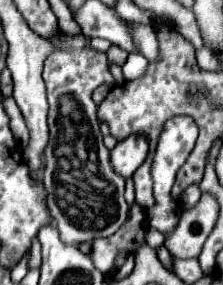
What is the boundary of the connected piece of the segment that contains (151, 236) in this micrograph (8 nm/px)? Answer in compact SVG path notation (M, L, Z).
M149 227L146 232L146 241L148 245L154 249L164 245L165 243L165 236L160 233L158 230Z

